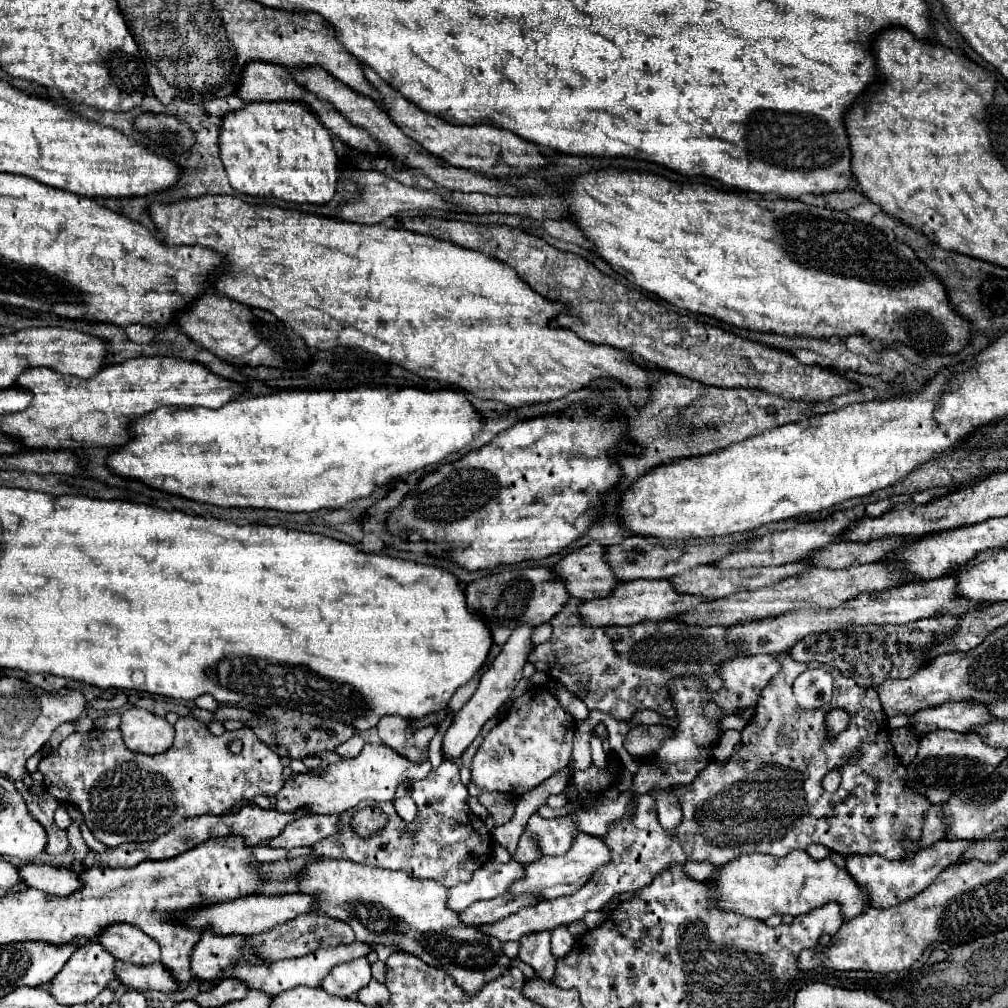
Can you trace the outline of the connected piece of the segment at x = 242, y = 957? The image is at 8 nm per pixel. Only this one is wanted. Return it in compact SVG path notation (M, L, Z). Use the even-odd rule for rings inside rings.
M204 931L198 945L192 953L192 979L200 981L212 981L220 977L228 965L238 961L250 961L250 963L266 963L264 959L254 959L252 953L242 947L244 935L214 935L212 931Z

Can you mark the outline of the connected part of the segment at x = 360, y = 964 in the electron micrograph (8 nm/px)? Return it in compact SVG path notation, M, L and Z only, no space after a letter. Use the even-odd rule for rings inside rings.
M360 957L360 959L354 959L354 961L334 967L328 973L328 977L322 979L320 987L326 993L336 995L336 997L352 997L362 987L366 987L370 979L372 979L370 963L364 957Z

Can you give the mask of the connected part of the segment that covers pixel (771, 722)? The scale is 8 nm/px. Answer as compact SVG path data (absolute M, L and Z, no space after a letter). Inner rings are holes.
M780 655L782 669L772 679L772 683L762 691L760 701L756 705L754 717L742 729L742 745L732 753L728 763L710 763L704 771L698 773L690 787L678 789L678 799L682 801L682 825L678 825L678 833L666 833L658 823L656 803L646 795L634 797L634 809L630 809L630 817L626 821L618 821L602 841L610 845L610 865L604 865L586 881L578 893L558 897L554 901L540 901L530 907L522 907L520 911L482 925L482 933L496 937L498 941L518 941L522 935L552 931L558 925L570 925L580 921L586 911L600 911L614 895L640 891L664 869L674 863L700 861L724 865L742 853L766 853L774 857L782 857L794 849L806 849L810 843L820 843L834 853L840 855L882 855L886 859L902 859L904 845L902 837L910 837L910 841L918 841L922 835L922 813L930 809L930 801L918 793L910 793L906 789L906 767L898 761L898 755L886 733L886 715L882 713L878 693L874 687L862 689L854 679L842 675L832 665L820 665L834 677L834 695L830 707L820 709L802 709L792 693L794 679L806 669L814 669L814 663L798 663L790 655ZM830 709L844 709L850 715L850 723L836 737L828 735L826 715ZM840 767L842 783L838 791L826 793L820 785L820 779Z

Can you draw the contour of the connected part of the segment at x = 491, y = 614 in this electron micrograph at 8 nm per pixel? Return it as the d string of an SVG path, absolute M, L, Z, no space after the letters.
M538 567L538 569L506 569L488 577L482 577L464 589L466 603L472 613L482 615L486 621L490 635L492 635L492 649L488 653L488 661L482 665L478 675L486 671L486 665L494 661L502 643L510 637L510 633L518 627L528 623L530 627L538 627L540 623L548 623L568 601L568 591L562 581L554 581L552 571Z

